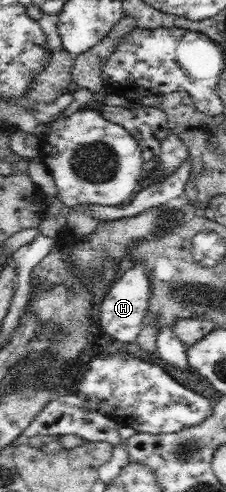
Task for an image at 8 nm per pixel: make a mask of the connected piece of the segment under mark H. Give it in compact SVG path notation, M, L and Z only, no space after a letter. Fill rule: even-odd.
M134 265L111 283L105 296L97 303L96 313L99 313L101 329L121 344L134 342L143 328L151 295L151 282L147 273L144 265Z

